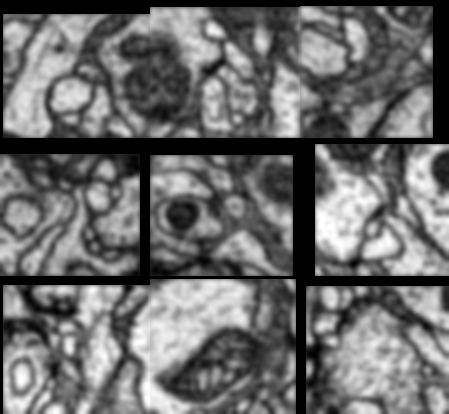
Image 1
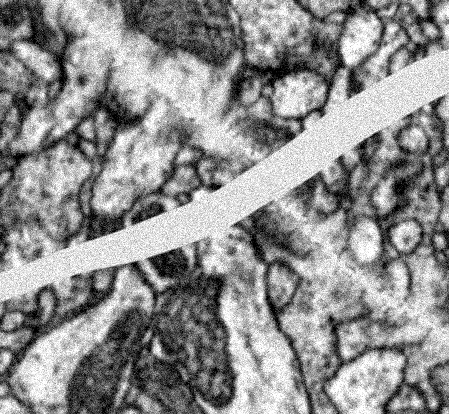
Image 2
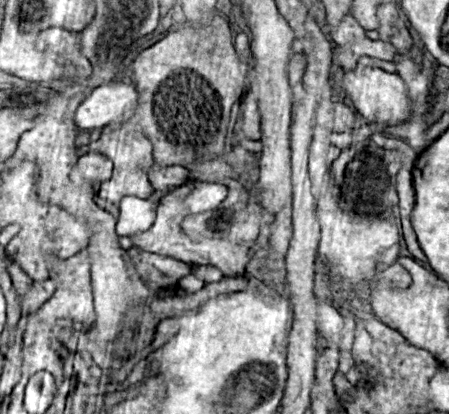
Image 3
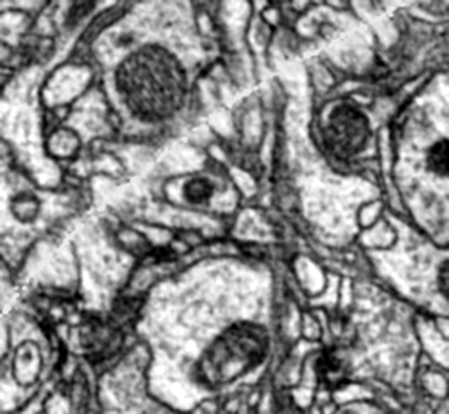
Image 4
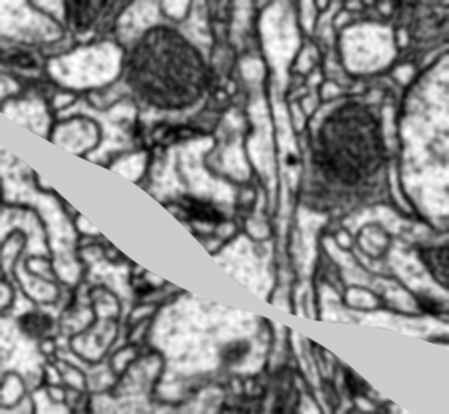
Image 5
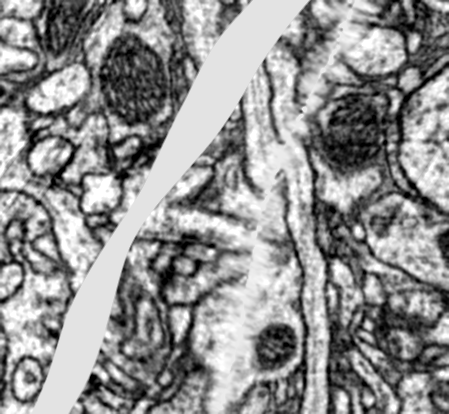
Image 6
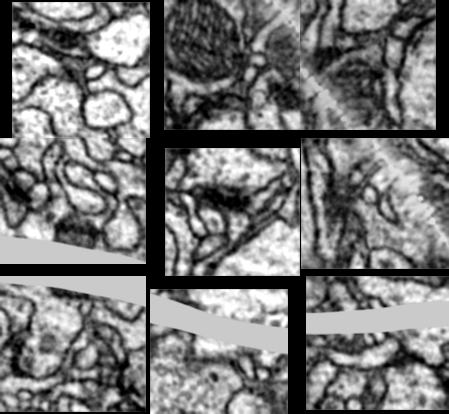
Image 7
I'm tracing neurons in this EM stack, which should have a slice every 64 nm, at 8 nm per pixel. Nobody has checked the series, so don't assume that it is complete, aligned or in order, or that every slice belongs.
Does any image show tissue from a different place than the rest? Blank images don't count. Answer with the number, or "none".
2

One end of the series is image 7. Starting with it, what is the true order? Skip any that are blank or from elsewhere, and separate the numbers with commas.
7, 5, 6, 3, 4, 1

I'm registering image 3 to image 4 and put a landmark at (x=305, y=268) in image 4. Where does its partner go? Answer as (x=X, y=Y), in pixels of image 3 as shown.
(x=320, y=308)

